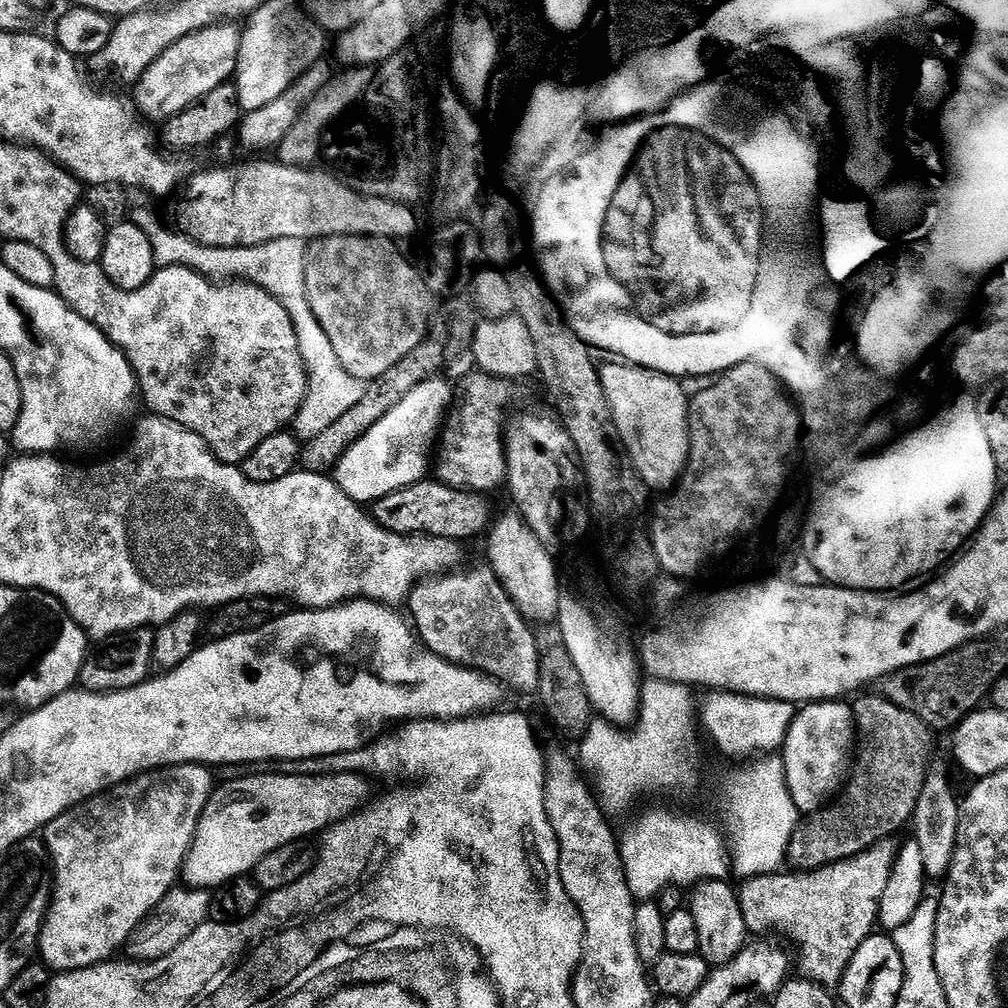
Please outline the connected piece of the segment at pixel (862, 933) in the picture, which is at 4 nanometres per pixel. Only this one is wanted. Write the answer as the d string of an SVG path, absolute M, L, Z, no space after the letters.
M895 839L880 840L873 848L859 852L848 860L840 860L836 864L829 864L826 868L804 870L800 876L753 876L745 879L738 892L738 911L744 917L744 927L749 933L768 932L777 928L784 936L792 939L796 947L794 968L800 972L803 979L811 984L817 984L825 990L832 990L839 985L844 977L844 971L850 964L850 958L862 946L867 936L873 935L878 924L880 913L880 899L886 894L886 882L890 882L890 874L896 862L898 844Z

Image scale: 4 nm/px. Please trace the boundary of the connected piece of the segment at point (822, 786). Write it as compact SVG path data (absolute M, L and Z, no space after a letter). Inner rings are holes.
M836 702L804 706L797 711L800 713L795 713L791 721L791 728L782 747L782 767L784 786L797 813L815 814L841 791L836 780L832 780L832 768L836 768L836 760L845 756L844 752L853 755L854 744L836 744L836 736L844 736L844 740L854 740L854 720L840 707ZM836 724L844 724L844 732L836 732Z

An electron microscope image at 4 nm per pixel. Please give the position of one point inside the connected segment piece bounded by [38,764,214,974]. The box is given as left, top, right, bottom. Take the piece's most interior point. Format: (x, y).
(102, 884)

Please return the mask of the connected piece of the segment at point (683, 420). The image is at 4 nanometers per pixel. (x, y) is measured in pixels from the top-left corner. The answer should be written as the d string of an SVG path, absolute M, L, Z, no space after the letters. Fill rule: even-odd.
M608 362L608 363L612 363L612 364L608 364L605 366L604 368L604 365L603 367L601 367L599 369L599 385L600 385L600 388L603 392L603 395L604 395L604 403L606 405L606 412L607 412L607 415L610 417L610 424L611 424L611 427L614 429L614 432L615 432L615 428L616 427L616 432L618 435L620 435L620 440L622 443L624 443L624 448L626 451L628 451L628 456L630 459L632 459L632 464L634 467L636 467L636 472L638 475L641 476L642 479L645 480L646 483L649 484L650 487L652 488L668 488L668 489L671 489L673 487L673 485L675 485L677 483L677 481L679 481L683 471L684 471L684 463L685 461L688 460L688 402L689 402L689 399L690 399L690 396L689 396L689 393L684 393L684 388L682 385L680 384L683 384L681 383L681 381L679 379L677 379L677 377L675 376L669 376L668 373L666 372L655 372L655 370L653 370L652 368L642 368L642 367L639 367L639 366L629 366L627 363L624 363L624 362Z

